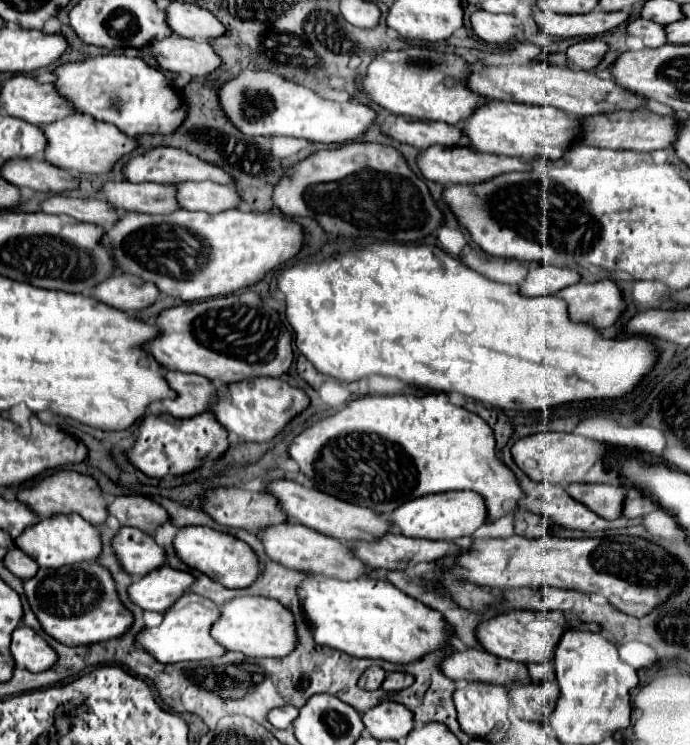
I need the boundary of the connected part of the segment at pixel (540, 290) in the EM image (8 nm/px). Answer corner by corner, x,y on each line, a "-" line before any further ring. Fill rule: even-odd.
535,265
529,271
527,281
519,287
525,297
537,297
537,295
553,295
569,285
575,285
581,281
581,275
573,269
559,269
551,265

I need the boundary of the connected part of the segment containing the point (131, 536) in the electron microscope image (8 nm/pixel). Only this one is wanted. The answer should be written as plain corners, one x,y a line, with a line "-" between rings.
121,527
113,539
113,549
123,565
123,569
139,579
149,571
155,571
165,565
167,553
155,539
135,527

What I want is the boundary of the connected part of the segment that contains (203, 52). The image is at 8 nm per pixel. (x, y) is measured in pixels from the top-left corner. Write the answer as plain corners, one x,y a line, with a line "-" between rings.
171,35
163,41
155,41
151,49
161,69
177,75
189,73
193,77
205,77
217,71
221,65
221,57
207,41
193,41
183,39
179,35

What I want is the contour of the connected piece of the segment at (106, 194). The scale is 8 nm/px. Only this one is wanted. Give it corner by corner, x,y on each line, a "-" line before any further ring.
105,183
101,189
101,197
107,199
119,211
135,211
149,215
163,215
181,209
177,201
177,189
159,183

